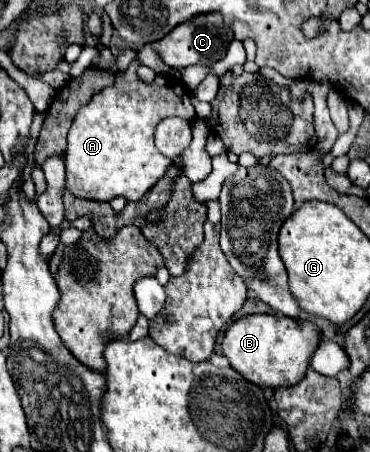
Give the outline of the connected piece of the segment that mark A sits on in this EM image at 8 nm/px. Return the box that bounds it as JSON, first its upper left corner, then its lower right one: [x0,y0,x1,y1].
[65,60,195,202]

